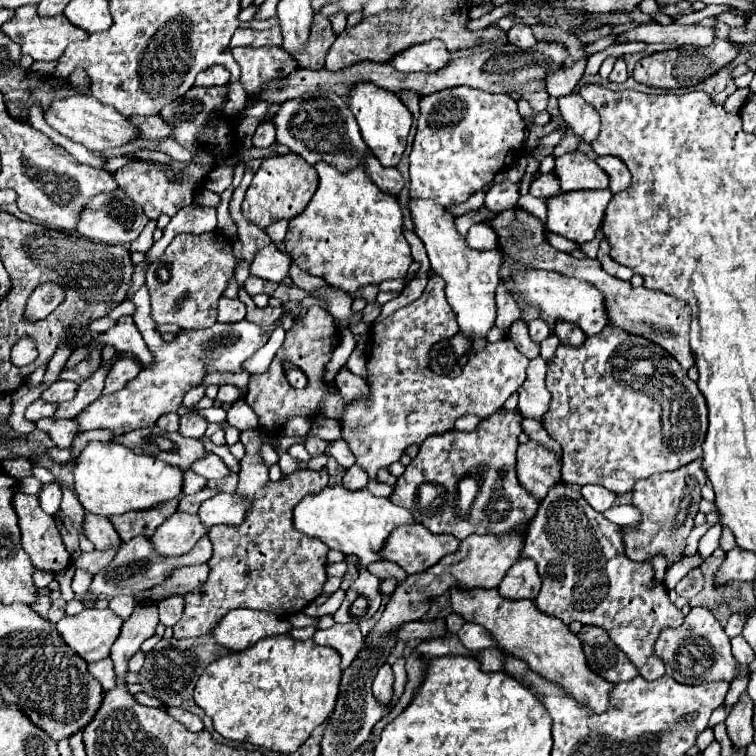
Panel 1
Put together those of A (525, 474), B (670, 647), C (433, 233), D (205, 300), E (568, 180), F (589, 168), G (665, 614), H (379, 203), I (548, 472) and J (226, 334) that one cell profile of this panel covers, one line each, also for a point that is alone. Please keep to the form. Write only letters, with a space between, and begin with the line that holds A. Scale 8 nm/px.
A I
B
C
D
E F
G
H
J

